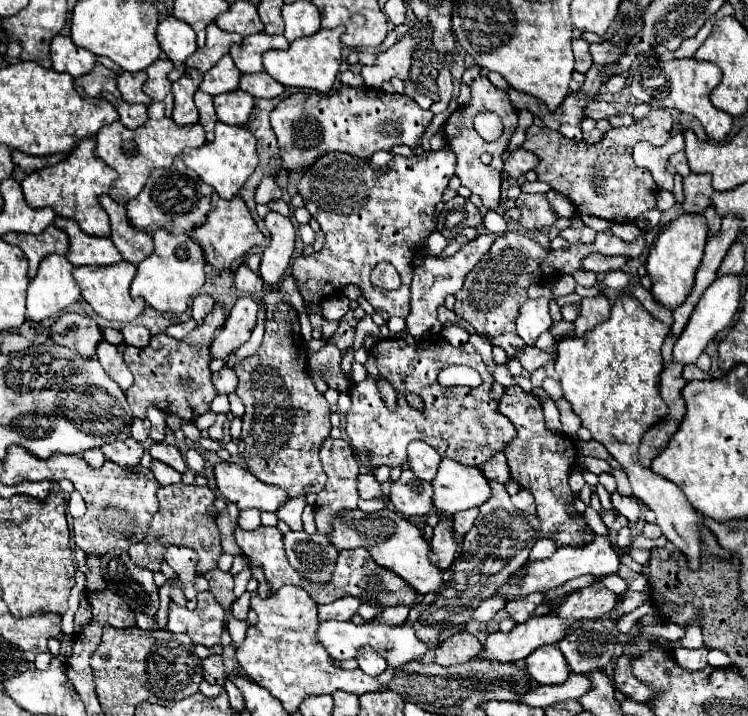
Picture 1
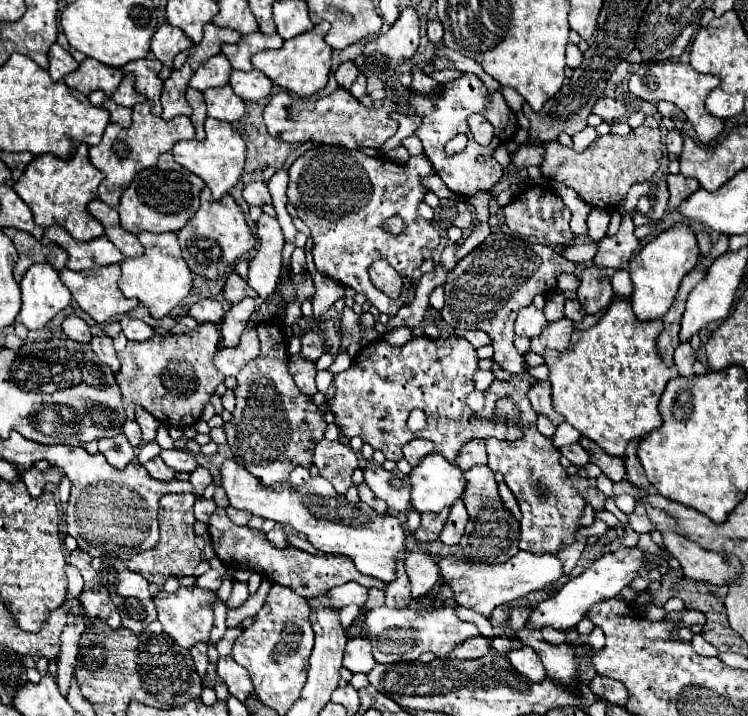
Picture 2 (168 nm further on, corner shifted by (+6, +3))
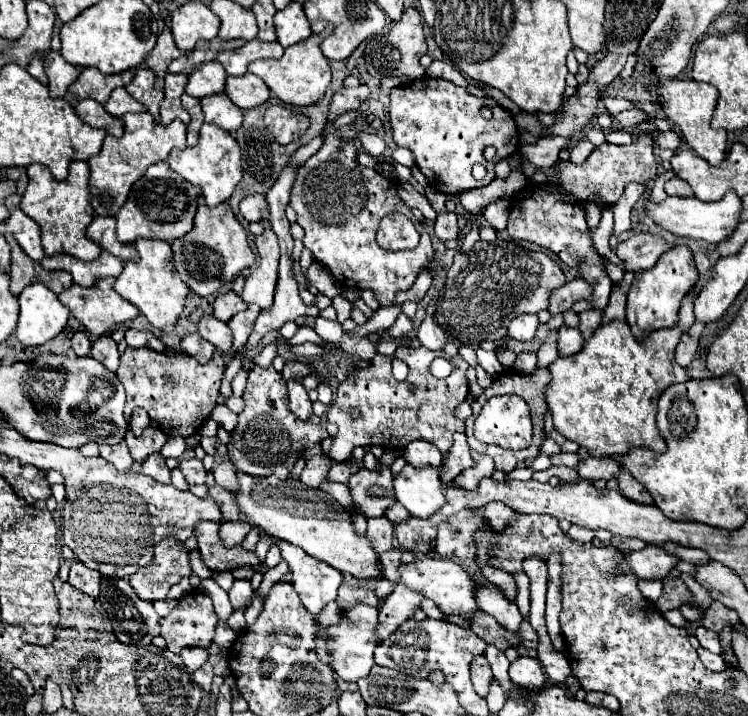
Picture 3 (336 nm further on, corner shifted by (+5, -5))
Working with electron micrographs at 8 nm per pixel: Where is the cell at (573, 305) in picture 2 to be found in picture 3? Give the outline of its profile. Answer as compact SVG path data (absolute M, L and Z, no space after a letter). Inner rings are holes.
M584 310L584 312L578 314L578 318L580 318L578 330L582 332L584 338L590 338L594 334L594 330L600 326L602 312L598 312L598 310Z

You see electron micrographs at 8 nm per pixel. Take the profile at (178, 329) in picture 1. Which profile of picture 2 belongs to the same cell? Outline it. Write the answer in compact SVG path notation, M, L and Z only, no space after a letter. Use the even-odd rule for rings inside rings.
M185 316L185 318L181 318L173 328L171 328L171 334L187 334L187 332L191 332L191 330L195 330L199 324L191 318L191 316Z

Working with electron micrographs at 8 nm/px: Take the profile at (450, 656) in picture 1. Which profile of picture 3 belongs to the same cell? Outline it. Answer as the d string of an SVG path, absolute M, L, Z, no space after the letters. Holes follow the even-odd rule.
M484 654L474 656L474 660L470 664L470 674L472 674L474 690L480 696L488 696L488 688L490 688L490 680L492 680L492 668L490 668L490 664L488 664Z

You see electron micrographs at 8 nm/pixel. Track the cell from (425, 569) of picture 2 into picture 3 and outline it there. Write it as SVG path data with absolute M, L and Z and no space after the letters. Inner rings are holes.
M398 584L386 598L378 616L378 642L390 636L402 622L410 620L424 600L422 592L410 590L406 584Z

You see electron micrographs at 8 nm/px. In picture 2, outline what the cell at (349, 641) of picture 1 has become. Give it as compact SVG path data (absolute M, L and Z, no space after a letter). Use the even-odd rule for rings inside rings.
M379 606L373 608L363 624L363 630L373 640L373 656L379 664L395 664L419 660L423 652L433 652L437 658L447 658L453 648L463 644L467 638L479 634L477 626L471 622L463 622L457 618L453 608L437 608L437 610L419 610L419 608L389 608Z

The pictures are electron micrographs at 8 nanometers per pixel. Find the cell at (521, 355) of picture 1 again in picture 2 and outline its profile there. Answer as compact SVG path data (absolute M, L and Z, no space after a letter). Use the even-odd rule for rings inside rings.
M561 318L561 320L556 322L549 322L543 333L531 340L531 352L543 354L545 347L562 352L569 346L571 332L573 332L573 322L567 320L567 318Z

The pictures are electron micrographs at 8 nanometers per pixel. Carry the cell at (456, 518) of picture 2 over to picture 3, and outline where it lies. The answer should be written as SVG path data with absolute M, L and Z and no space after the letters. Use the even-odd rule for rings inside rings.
M462 510L438 526L436 552L442 558L474 558L474 532L482 526L482 518L472 510Z

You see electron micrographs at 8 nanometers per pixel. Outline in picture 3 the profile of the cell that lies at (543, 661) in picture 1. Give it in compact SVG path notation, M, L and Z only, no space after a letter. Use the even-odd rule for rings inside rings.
M518 656L510 664L510 680L520 688L542 688L542 684L546 684L546 674L538 658Z

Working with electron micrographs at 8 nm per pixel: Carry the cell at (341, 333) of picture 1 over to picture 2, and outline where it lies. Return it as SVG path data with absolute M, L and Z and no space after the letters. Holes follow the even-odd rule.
M307 332L303 338L301 338L301 356L305 356L307 360L317 360L323 352L327 352L327 346L325 346L325 340L315 334L315 332Z

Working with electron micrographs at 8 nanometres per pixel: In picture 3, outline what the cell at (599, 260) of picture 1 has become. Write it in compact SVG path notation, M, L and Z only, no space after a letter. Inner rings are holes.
M634 234L632 238L624 240L616 248L616 256L624 262L626 272L638 272L652 268L656 260L668 250L670 246L652 234Z

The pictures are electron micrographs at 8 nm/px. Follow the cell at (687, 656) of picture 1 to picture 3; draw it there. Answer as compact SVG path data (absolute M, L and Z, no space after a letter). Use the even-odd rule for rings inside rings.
M698 648L698 656L700 656L702 664L706 668L710 668L710 670L724 670L726 668L726 664L724 664L724 660L722 660L720 654L712 654L706 648Z

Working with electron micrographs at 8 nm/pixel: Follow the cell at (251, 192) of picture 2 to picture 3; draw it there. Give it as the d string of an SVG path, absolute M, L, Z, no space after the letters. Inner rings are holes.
M254 194L254 196L246 196L240 202L240 212L248 222L260 222L264 218L268 218L268 208L266 208L266 198L262 194Z

